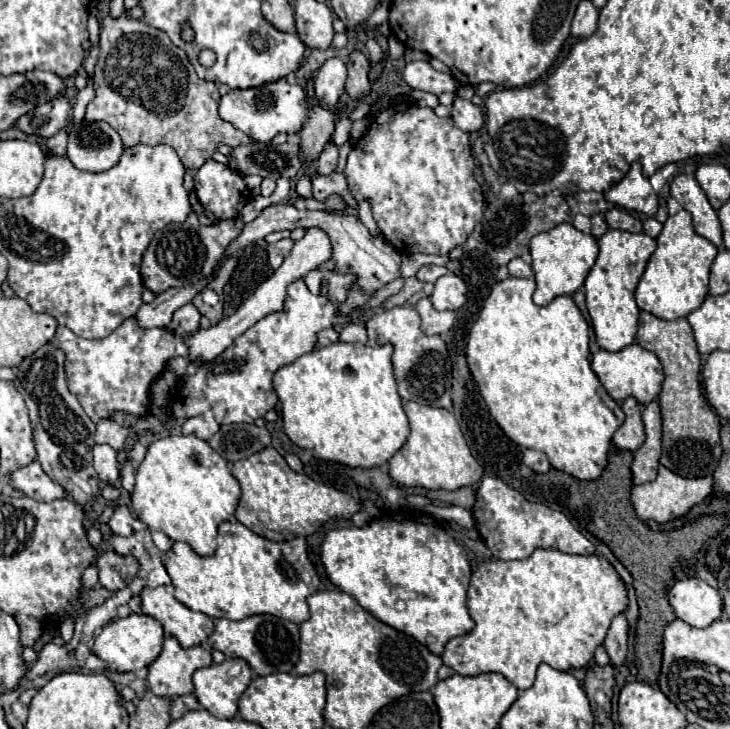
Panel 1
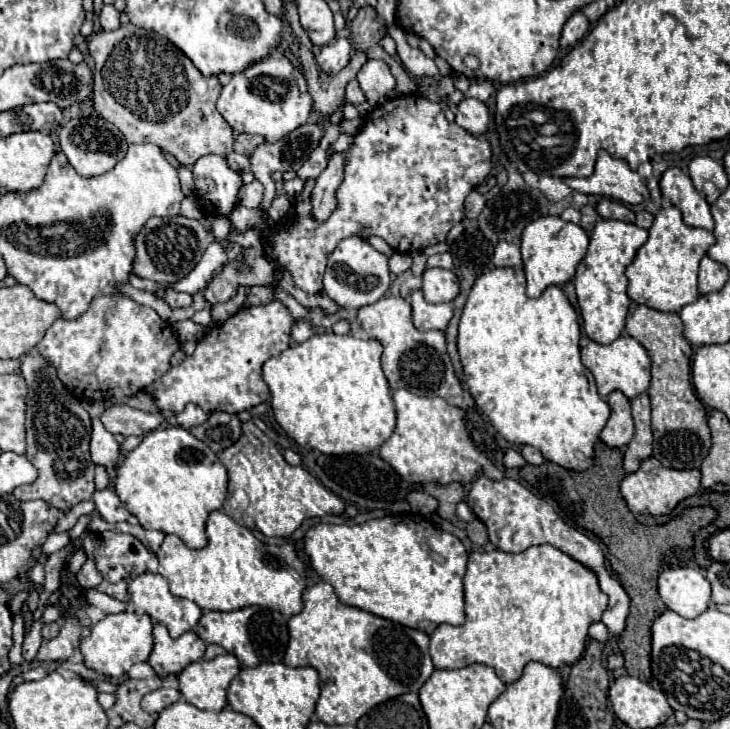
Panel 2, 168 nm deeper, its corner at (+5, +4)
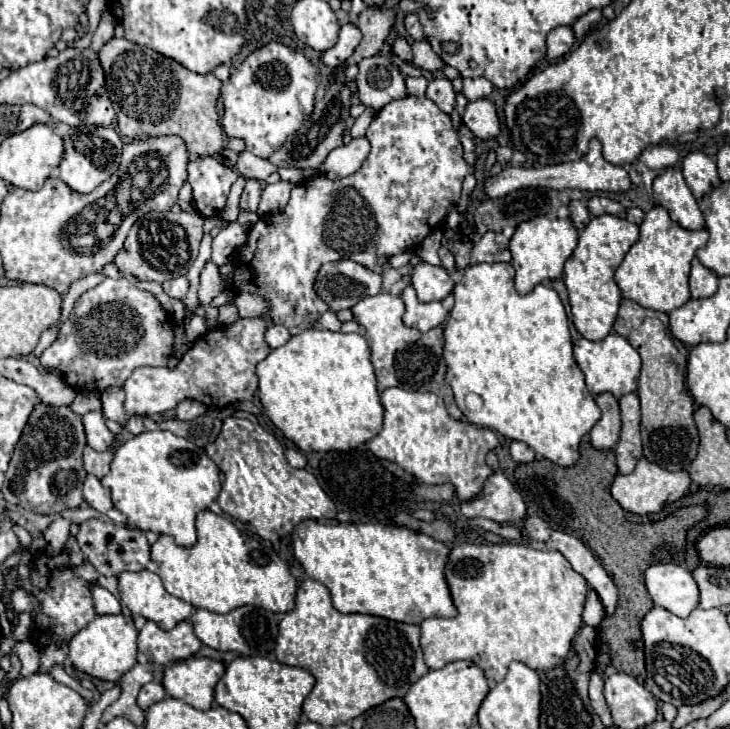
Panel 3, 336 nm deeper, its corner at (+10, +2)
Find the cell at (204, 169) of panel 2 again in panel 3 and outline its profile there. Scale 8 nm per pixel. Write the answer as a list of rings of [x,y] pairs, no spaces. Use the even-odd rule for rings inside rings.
[[[201,156],[191,160],[187,170],[187,180],[193,188],[195,208],[205,218],[217,216],[225,208],[231,184],[237,180],[237,172],[213,156]]]

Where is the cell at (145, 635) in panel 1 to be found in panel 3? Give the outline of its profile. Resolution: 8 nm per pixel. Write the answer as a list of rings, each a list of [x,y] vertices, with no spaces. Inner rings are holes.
[[[95,616],[89,626],[79,630],[69,640],[69,660],[79,672],[85,672],[93,678],[111,680],[117,682],[123,674],[127,674],[135,664],[137,656],[137,628],[131,620],[131,616]]]

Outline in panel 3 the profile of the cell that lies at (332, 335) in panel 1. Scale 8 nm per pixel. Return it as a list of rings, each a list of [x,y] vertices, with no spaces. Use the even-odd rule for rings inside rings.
[[[269,324],[267,332],[265,332],[265,342],[267,342],[271,348],[283,346],[289,338],[291,338],[291,332],[289,332],[285,326],[281,326],[281,324]]]

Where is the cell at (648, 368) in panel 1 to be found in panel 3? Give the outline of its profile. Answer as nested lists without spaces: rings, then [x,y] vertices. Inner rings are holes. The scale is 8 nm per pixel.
[[[611,332],[601,342],[591,342],[591,340],[581,338],[573,346],[573,356],[575,356],[579,368],[583,370],[587,388],[593,396],[597,396],[601,392],[611,392],[615,398],[621,398],[621,396],[637,390],[639,370],[641,370],[641,356],[623,336]]]

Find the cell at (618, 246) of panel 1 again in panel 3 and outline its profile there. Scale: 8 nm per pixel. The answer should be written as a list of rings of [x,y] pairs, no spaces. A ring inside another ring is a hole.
[[[611,214],[591,218],[587,228],[581,232],[575,252],[565,262],[563,280],[569,290],[573,324],[583,338],[587,336],[587,340],[603,340],[607,334],[611,334],[621,302],[621,290],[613,280],[615,268],[623,262],[625,254],[637,240],[639,226]]]

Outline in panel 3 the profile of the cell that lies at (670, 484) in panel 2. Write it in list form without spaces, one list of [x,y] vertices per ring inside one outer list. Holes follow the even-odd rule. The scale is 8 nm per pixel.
[[[639,458],[635,470],[627,476],[617,474],[613,484],[611,484],[611,494],[613,498],[621,504],[621,508],[625,512],[633,512],[633,514],[651,514],[651,512],[659,512],[665,504],[675,502],[679,498],[683,498],[689,492],[691,486],[691,478],[685,470],[681,472],[669,472],[659,468],[657,464],[649,462],[647,458]]]

